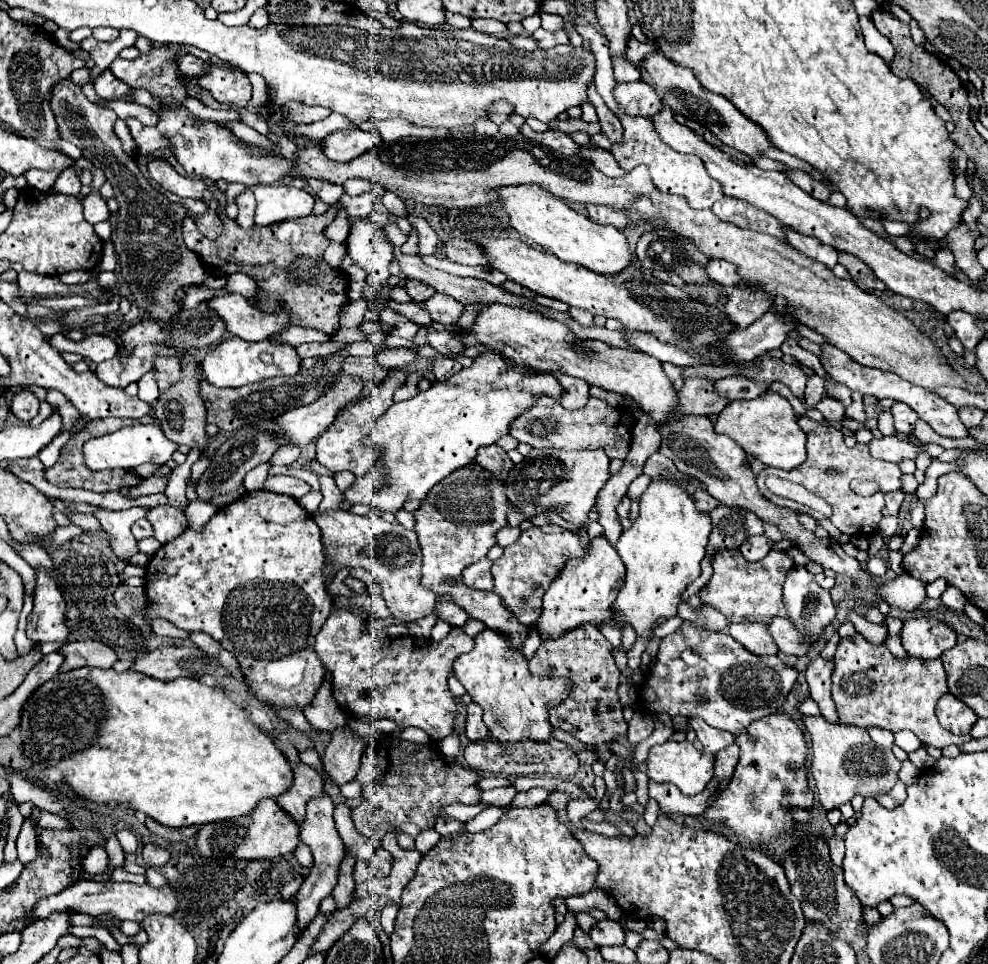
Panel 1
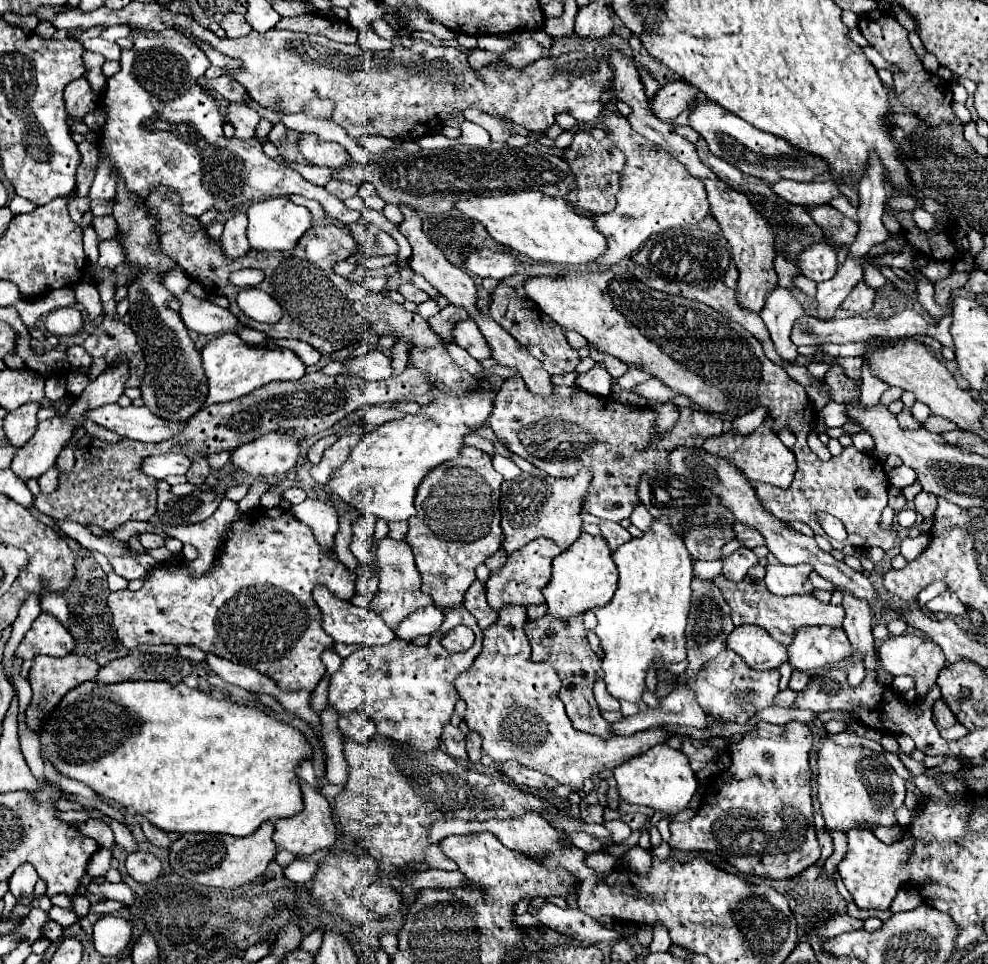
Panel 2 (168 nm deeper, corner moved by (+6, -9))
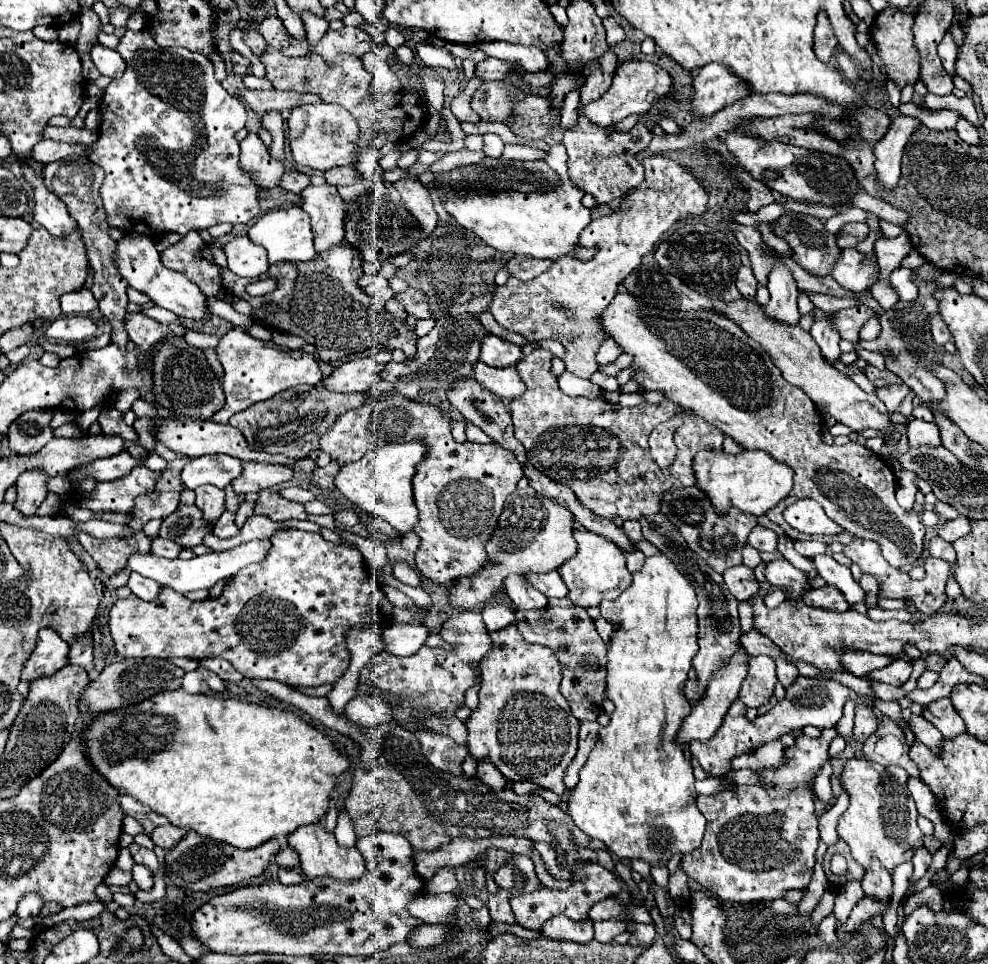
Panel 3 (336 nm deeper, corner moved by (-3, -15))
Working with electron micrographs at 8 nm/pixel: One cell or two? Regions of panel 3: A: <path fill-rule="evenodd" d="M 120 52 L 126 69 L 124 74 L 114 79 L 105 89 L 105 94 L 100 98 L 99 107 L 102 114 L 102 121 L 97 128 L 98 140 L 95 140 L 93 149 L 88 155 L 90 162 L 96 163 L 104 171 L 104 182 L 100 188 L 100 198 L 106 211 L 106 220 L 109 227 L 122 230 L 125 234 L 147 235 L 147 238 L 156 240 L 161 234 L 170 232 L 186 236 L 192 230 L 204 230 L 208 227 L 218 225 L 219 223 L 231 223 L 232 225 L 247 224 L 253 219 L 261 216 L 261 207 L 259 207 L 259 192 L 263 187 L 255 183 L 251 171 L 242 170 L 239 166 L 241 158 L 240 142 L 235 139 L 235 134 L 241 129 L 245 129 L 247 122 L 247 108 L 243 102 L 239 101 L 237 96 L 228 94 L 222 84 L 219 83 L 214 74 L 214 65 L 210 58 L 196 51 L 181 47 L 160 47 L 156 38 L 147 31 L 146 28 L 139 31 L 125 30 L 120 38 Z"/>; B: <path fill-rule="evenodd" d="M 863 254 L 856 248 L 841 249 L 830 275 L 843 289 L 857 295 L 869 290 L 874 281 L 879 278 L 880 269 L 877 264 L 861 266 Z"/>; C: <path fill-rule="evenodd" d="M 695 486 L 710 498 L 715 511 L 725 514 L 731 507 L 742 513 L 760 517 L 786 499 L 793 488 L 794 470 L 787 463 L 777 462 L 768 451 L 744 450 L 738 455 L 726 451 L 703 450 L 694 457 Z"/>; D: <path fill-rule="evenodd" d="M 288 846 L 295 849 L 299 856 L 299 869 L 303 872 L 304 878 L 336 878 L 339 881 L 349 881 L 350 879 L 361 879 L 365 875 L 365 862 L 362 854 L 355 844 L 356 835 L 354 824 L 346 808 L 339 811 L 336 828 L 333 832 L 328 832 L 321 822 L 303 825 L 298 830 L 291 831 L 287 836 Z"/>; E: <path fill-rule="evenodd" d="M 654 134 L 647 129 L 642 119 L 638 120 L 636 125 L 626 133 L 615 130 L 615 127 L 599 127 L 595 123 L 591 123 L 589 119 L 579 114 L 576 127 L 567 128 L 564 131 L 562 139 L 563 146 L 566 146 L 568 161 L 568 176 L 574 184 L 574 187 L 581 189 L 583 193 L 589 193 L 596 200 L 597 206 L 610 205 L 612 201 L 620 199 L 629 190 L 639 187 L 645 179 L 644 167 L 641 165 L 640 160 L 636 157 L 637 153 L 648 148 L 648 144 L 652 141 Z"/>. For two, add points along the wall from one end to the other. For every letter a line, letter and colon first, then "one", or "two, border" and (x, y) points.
A: one
B: one
C: one
D: two, border (333, 831), (335, 839), (340, 844), (343, 846), (354, 846)
E: one

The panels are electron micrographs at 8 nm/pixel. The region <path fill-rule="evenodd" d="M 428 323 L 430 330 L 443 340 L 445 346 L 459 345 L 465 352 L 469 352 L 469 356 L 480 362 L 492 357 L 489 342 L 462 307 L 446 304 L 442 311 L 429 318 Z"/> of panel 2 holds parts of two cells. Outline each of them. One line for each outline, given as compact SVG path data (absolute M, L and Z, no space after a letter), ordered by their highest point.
M446 304L442 311L437 312L435 316L429 318L428 323L430 330L433 330L446 345L454 344L453 329L461 321L466 321L469 314L462 307Z
M467 318L466 321L461 321L452 332L454 344L465 349L465 352L469 352L469 356L480 362L489 360L489 357L492 357L489 342L473 319Z

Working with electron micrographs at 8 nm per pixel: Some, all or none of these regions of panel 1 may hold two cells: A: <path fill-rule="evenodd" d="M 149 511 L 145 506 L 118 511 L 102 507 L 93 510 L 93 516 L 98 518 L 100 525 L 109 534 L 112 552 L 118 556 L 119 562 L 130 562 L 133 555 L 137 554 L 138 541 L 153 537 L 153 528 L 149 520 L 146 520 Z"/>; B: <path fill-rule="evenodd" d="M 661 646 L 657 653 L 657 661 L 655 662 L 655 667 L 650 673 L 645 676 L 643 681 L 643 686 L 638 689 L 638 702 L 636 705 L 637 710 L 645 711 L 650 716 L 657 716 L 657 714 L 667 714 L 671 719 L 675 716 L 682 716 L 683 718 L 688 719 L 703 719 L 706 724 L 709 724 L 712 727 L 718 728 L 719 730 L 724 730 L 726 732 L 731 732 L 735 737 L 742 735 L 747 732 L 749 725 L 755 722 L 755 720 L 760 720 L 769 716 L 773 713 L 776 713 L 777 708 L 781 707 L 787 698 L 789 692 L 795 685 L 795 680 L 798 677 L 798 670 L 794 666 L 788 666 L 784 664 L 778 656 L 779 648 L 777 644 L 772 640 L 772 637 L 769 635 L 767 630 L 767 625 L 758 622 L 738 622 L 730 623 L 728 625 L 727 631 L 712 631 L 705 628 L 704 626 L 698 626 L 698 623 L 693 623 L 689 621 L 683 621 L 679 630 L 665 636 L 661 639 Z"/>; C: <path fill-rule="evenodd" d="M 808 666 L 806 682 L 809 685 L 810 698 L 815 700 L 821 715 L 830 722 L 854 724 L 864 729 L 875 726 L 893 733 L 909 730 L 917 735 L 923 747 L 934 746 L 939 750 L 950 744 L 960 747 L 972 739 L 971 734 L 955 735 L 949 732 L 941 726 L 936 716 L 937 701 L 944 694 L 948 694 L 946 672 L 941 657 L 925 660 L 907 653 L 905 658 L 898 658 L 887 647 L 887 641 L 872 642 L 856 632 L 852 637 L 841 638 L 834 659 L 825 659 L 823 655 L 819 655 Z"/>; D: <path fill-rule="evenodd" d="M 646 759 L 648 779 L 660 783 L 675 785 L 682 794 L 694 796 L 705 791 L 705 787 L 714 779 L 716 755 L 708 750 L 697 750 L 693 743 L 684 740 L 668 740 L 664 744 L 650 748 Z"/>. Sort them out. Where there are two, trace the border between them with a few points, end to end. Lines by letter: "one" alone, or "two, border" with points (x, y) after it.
A: two, border (145, 518), (139, 518), (131, 526), (131, 534), (138, 540)
B: two, border (726, 631), (746, 649), (756, 655), (775, 655)
C: two, border (834, 659), (834, 668), (831, 675), (831, 699), (839, 721)
D: one

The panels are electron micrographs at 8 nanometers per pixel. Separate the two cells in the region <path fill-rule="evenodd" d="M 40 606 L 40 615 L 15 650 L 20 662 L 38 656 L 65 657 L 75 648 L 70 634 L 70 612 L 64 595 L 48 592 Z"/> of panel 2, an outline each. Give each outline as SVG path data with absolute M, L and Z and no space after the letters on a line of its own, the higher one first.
M48 592L40 602L41 612L50 613L70 630L70 612L64 595Z
M41 612L25 633L15 650L15 656L20 662L33 660L38 656L65 657L74 648L70 630L50 613Z

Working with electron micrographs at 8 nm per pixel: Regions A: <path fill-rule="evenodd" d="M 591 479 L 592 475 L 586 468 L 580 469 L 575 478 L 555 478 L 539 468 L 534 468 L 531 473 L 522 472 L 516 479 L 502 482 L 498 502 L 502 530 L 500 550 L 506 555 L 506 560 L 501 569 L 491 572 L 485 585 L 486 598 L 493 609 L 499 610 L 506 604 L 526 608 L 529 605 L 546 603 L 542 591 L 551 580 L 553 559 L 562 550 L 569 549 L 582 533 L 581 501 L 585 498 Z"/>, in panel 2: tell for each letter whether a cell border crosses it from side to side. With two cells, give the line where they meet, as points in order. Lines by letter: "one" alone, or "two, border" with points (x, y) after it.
A: two, border (561, 550), (548, 538), (537, 537), (516, 548), (506, 556)

